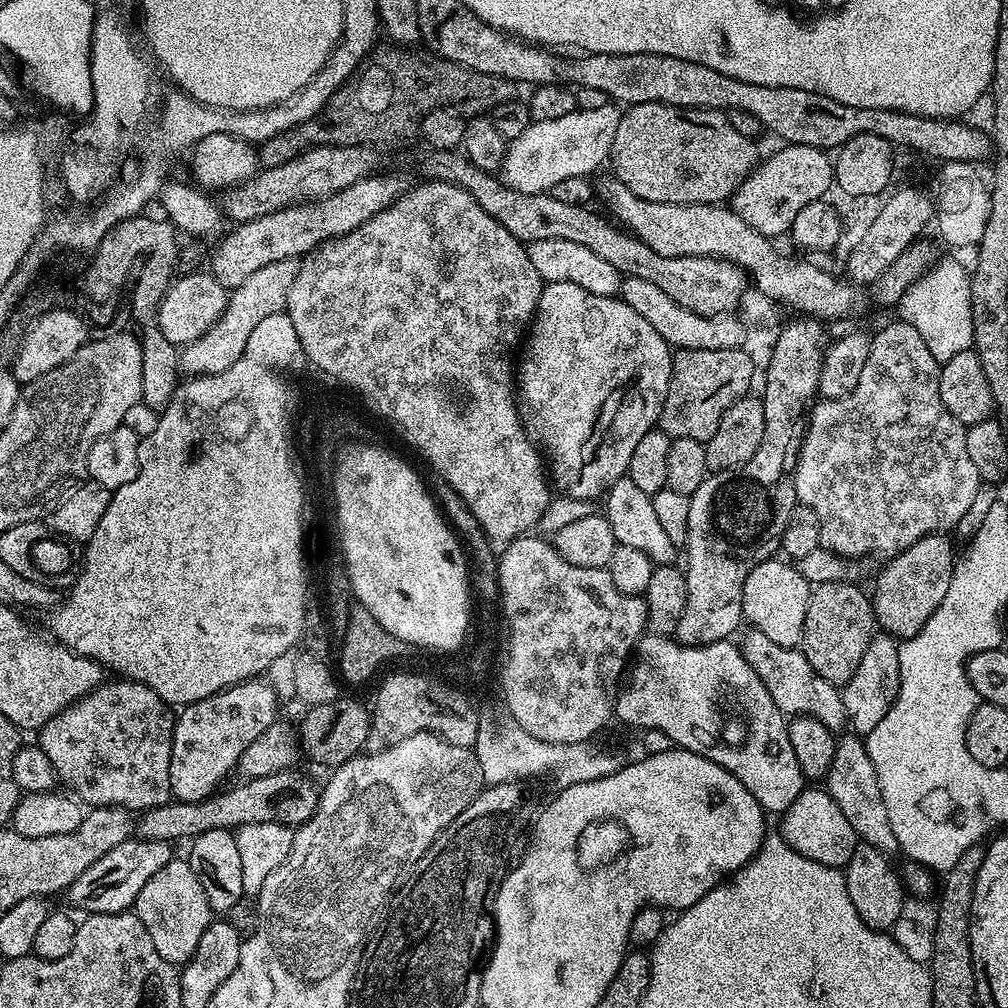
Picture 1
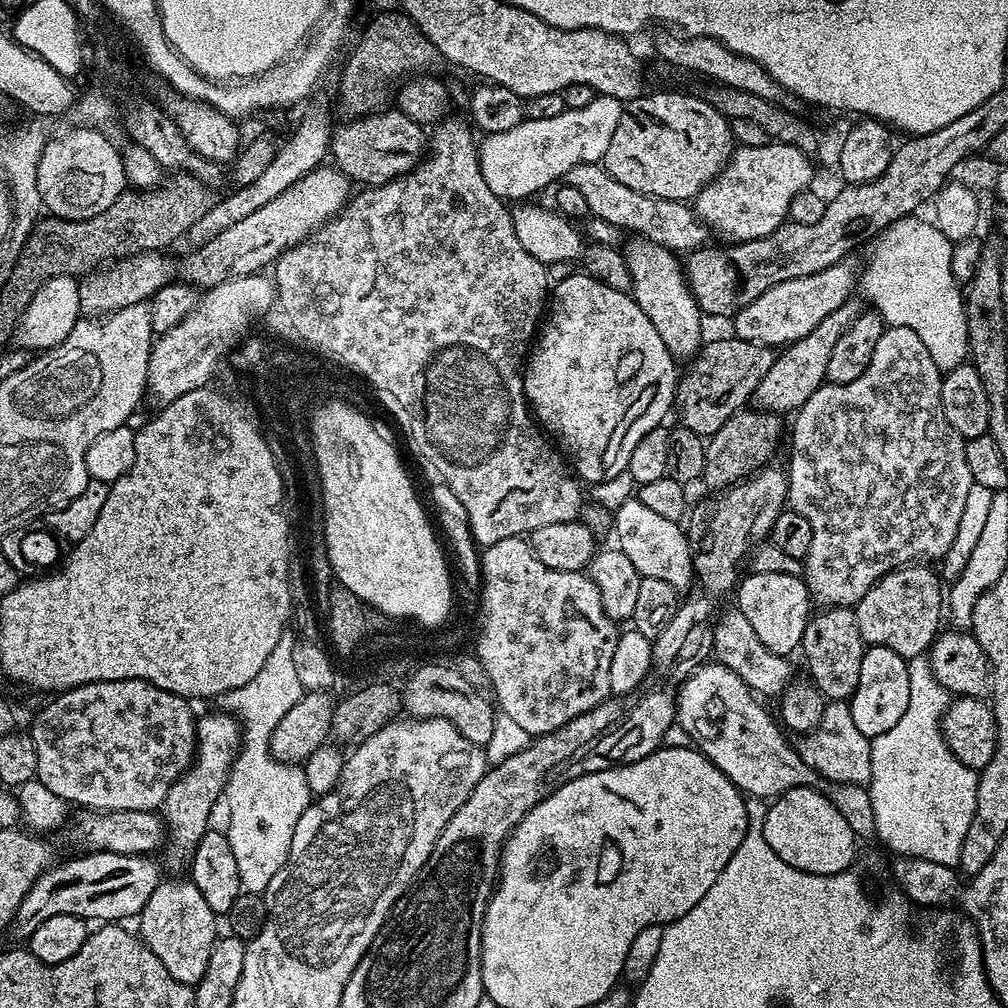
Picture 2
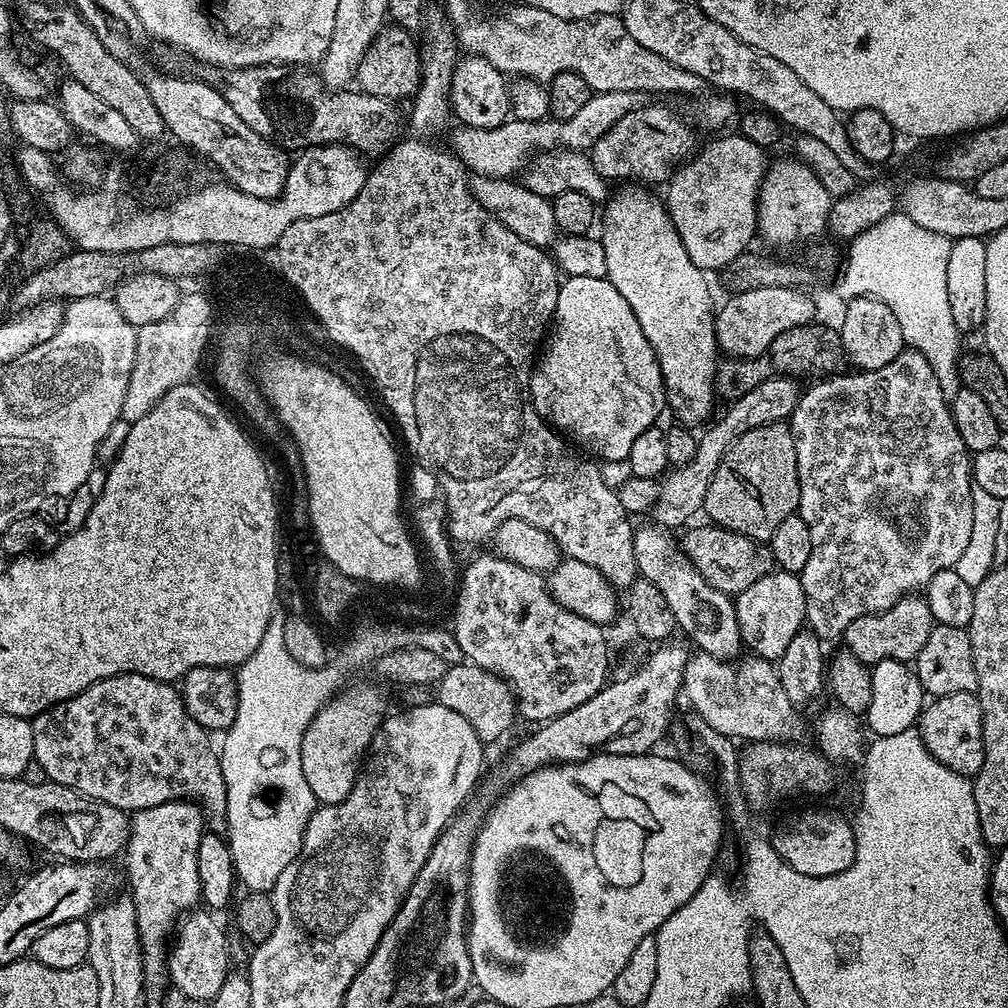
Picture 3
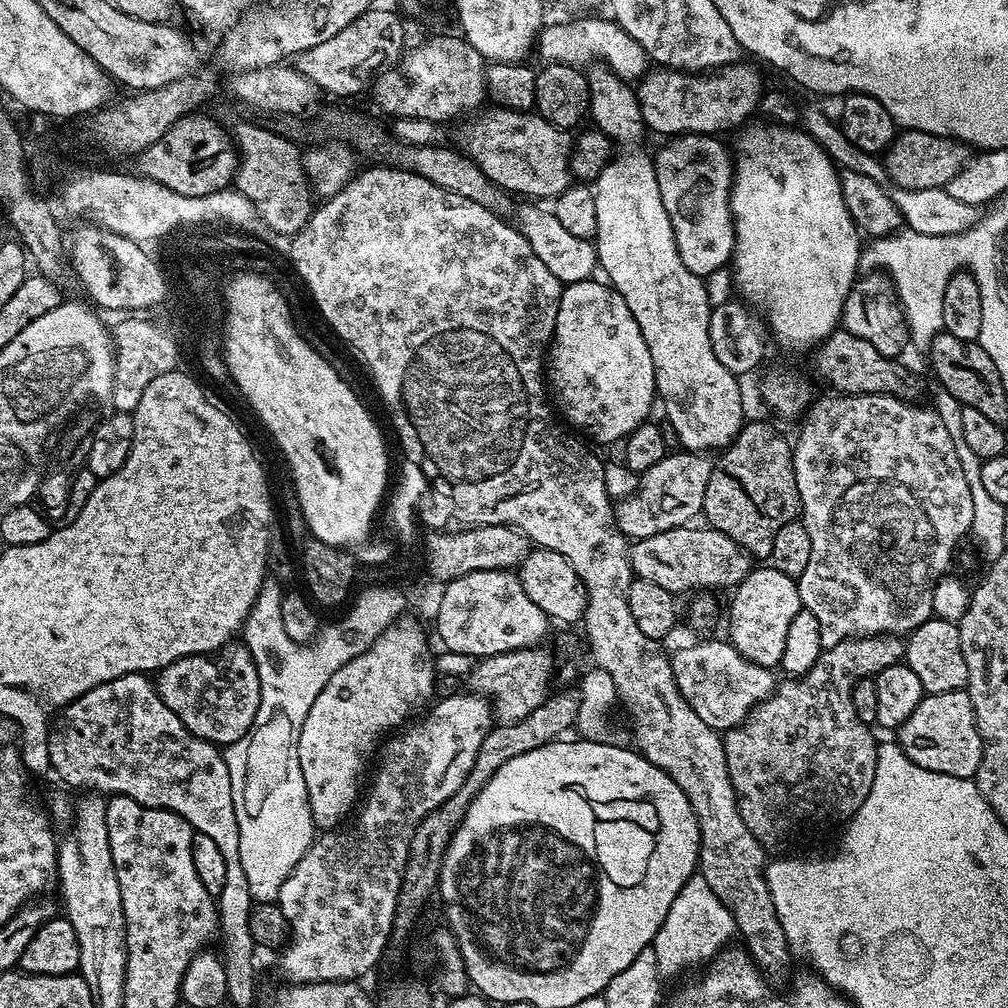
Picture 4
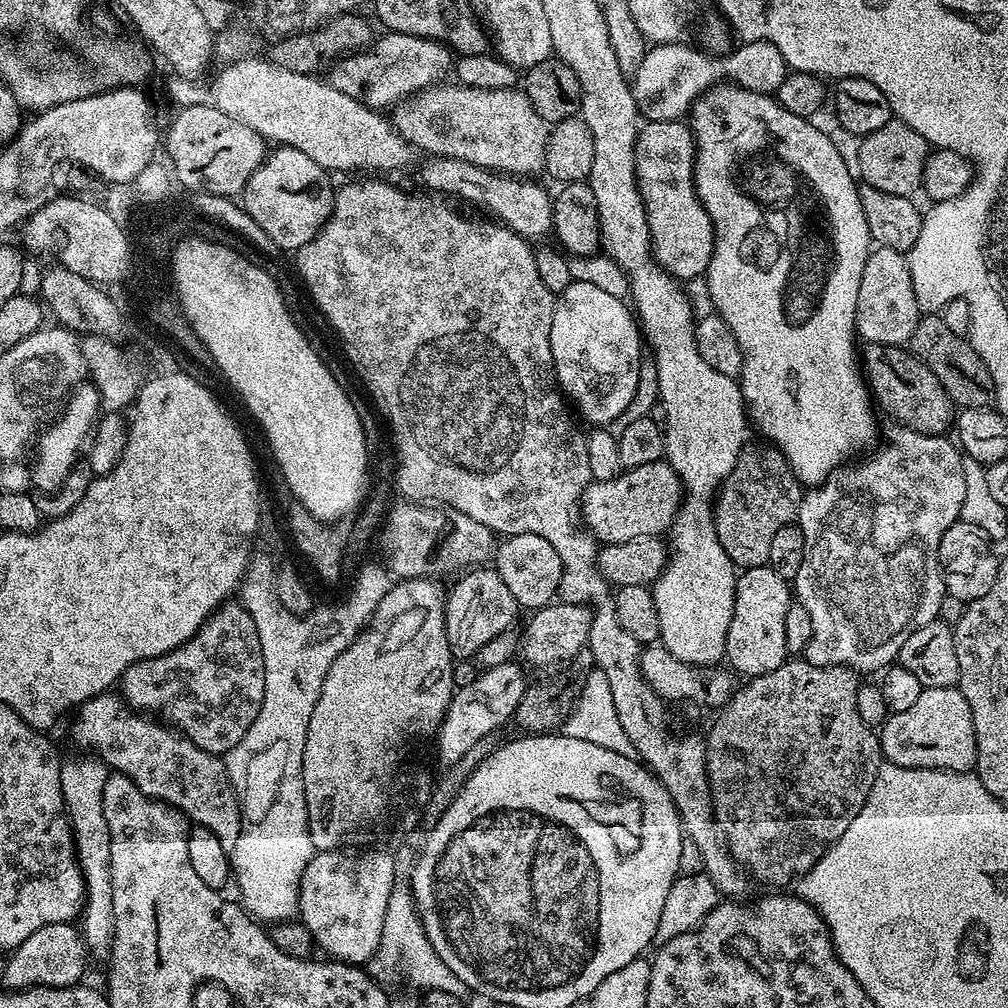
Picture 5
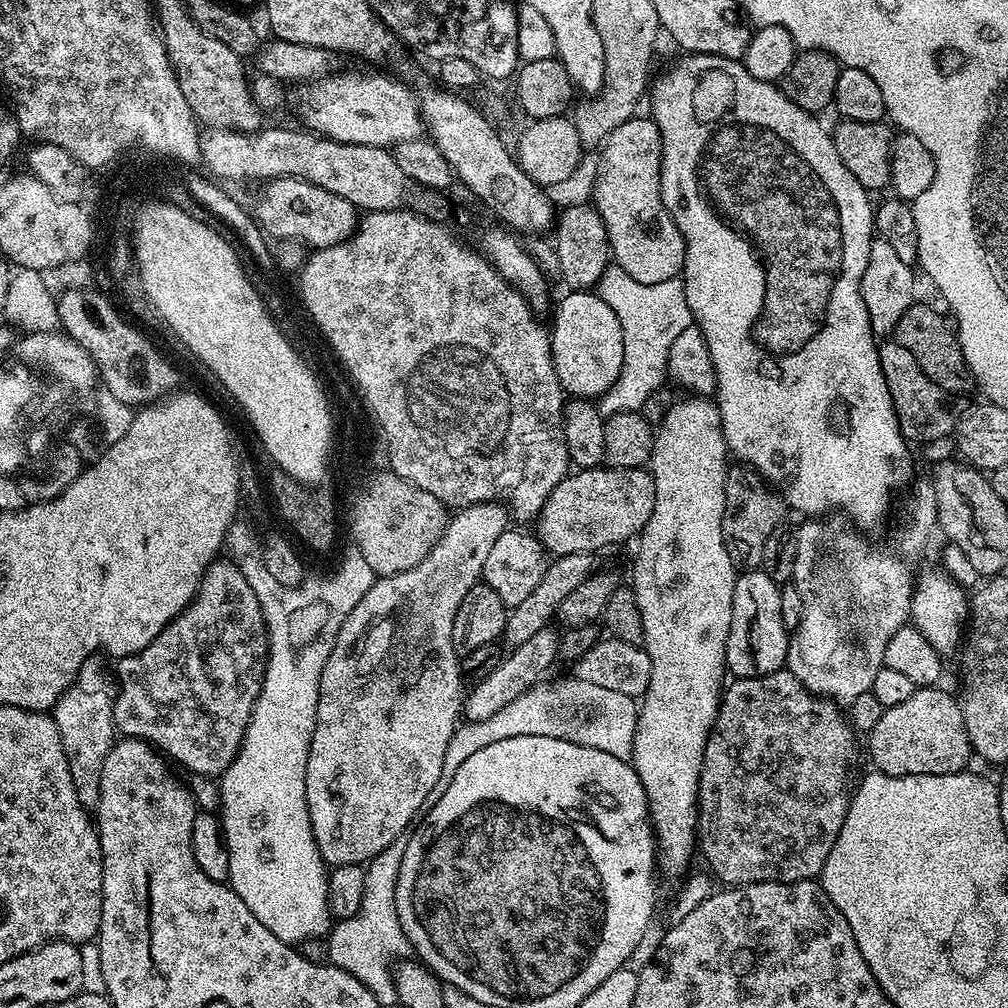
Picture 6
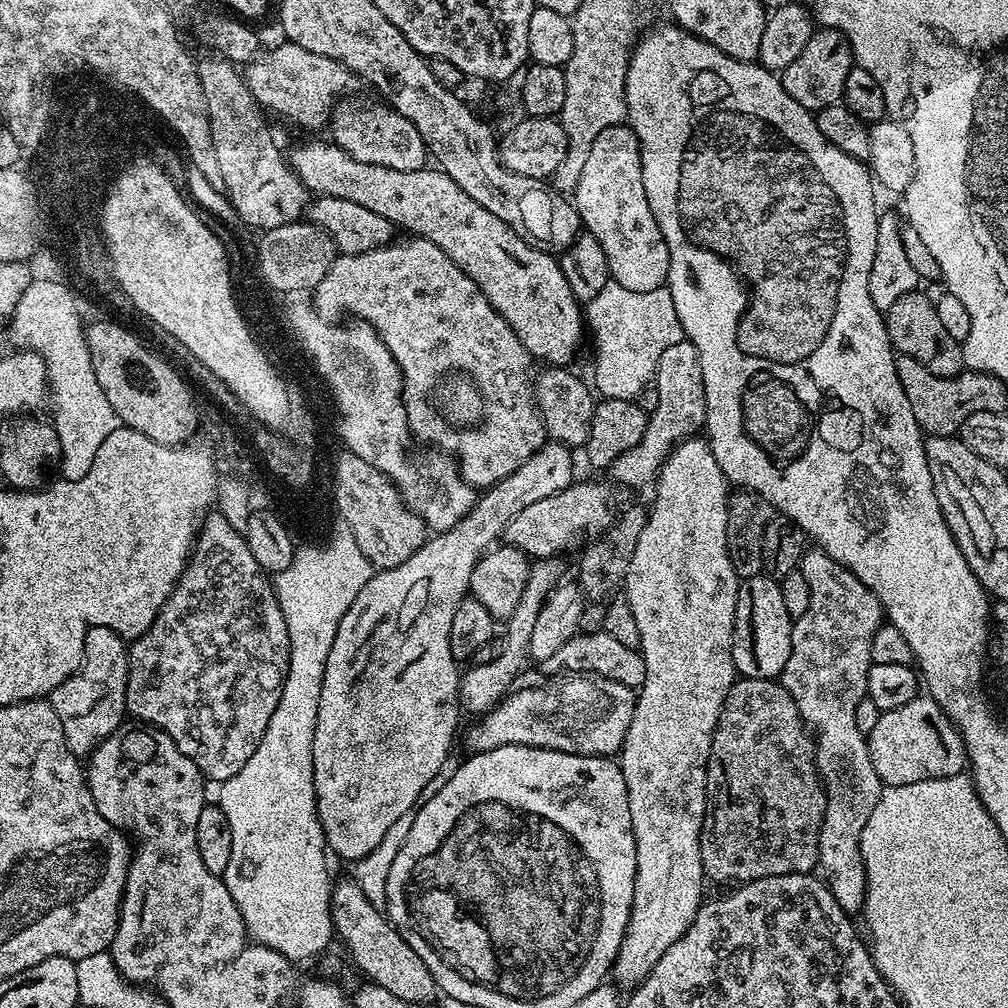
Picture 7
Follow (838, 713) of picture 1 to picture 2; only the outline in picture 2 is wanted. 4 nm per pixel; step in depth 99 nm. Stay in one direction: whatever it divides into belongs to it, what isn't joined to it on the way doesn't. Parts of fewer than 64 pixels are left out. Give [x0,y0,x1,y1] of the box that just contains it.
[712,607,794,697]

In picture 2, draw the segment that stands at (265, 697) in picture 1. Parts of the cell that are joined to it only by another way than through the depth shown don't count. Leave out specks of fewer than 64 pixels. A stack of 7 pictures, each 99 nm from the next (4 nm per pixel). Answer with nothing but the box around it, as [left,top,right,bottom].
[162,715,242,854]

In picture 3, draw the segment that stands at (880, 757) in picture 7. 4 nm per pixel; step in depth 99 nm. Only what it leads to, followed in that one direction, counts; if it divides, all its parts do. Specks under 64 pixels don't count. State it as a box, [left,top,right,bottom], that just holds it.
[918,692,984,778]

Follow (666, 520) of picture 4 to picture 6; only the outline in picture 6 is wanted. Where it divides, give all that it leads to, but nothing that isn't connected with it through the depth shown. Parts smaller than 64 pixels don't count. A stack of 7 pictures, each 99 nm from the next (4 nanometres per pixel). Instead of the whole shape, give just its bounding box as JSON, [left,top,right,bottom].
[534,468,656,557]

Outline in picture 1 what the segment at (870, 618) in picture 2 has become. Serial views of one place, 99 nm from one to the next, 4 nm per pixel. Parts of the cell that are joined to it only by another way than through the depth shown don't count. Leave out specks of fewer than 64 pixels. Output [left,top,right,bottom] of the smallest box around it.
[870,534,954,638]

